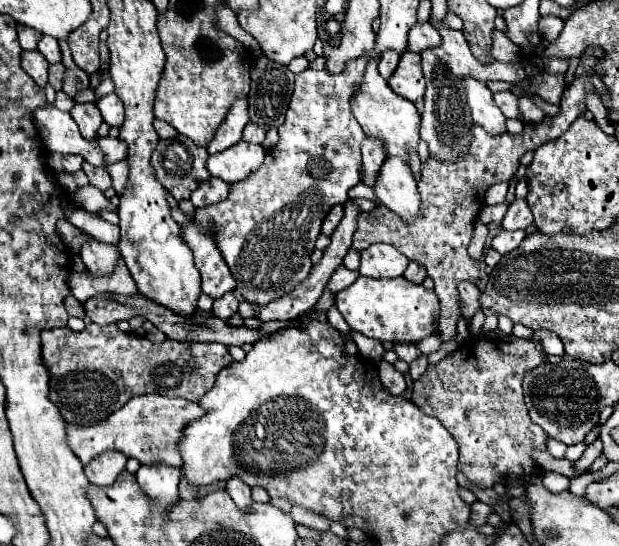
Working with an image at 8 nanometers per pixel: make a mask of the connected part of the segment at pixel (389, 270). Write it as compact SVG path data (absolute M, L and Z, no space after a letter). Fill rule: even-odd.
M376 243L362 251L360 275L364 277L402 277L408 267L408 259L388 243Z

